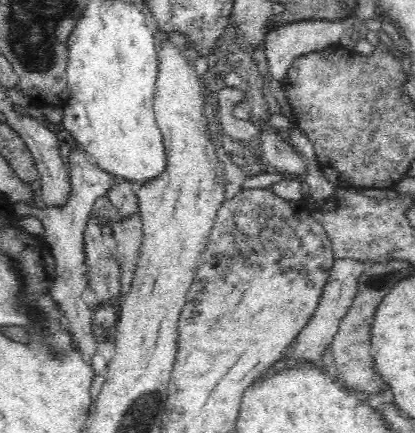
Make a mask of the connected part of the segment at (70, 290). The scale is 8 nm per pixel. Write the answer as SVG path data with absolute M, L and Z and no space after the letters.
M80 147L70 154L68 167L71 176L71 195L68 203L64 207L52 209L48 207L42 209L32 205L27 207L25 212L28 217L37 219L43 227L44 240L50 248L55 263L55 278L50 287L51 295L60 304L60 308L65 314L68 326L72 330L72 336L76 340L76 346L82 350L86 361L90 362L96 353L97 342L91 326L93 323L92 311L82 301L82 293L87 288L87 256L83 247L83 233L92 213L94 201L102 195L107 195L114 178L96 167L94 161L90 160Z

